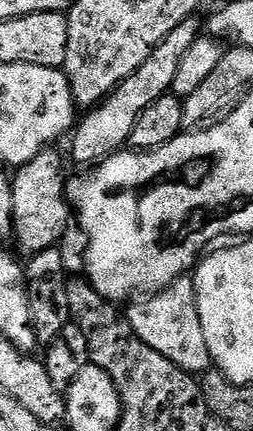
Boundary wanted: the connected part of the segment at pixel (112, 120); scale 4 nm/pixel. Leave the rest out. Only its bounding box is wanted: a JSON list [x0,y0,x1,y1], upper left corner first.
[71,16,202,167]

